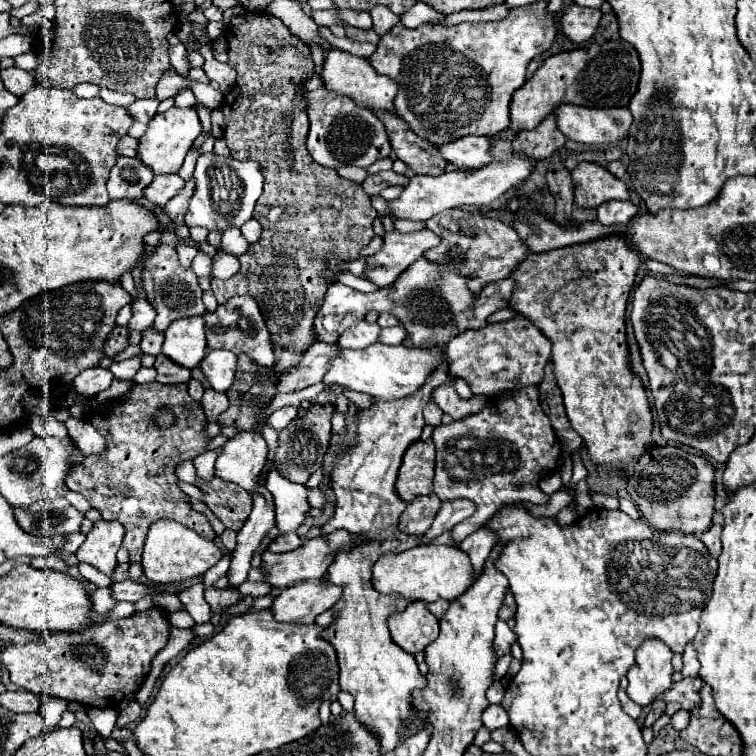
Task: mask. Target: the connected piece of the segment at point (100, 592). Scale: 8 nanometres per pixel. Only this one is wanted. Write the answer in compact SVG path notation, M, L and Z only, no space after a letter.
M104 587L97 589L93 594L90 595L93 610L98 615L106 615L112 607L116 605L116 601L112 599L112 591L110 587Z

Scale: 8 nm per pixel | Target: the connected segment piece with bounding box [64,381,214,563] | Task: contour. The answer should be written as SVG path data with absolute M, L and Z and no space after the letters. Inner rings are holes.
M156 381L134 385L130 393L112 401L112 405L86 413L84 419L106 437L106 449L98 455L84 457L80 463L74 463L70 475L64 481L70 491L84 495L104 519L122 523L126 529L122 547L130 553L130 563L140 561L146 533L158 519L174 519L198 531L204 539L214 539L214 529L202 513L194 511L186 501L174 501L184 499L184 493L178 489L178 479L174 475L176 465L184 459L204 453L206 443L210 441L210 437L204 433L204 411L198 403L188 399L186 391L186 427L170 427L168 431L152 427L154 413L160 409L160 401L166 397L162 389L164 385Z

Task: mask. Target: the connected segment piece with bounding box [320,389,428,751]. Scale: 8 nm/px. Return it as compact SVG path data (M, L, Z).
M420 389L418 393L414 393L414 397L404 397L402 401L372 399L372 405L368 409L358 409L356 439L354 443L350 443L348 451L334 463L334 469L330 473L330 487L334 491L336 507L332 517L320 527L322 535L346 529L350 535L364 539L350 551L338 549L332 565L328 567L324 579L340 585L342 597L332 607L334 621L320 635L322 639L330 641L330 645L334 645L340 667L338 685L342 691L348 691L356 697L356 719L378 733L382 751L394 749L398 745L398 729L402 725L402 719L412 717L412 731L424 727L424 721L414 715L410 693L418 687L424 687L426 679L424 675L420 675L414 657L392 641L386 625L386 619L392 613L406 609L408 603L404 599L384 597L376 593L370 579L372 565L382 553L402 553L420 543L418 539L400 533L396 527L402 511L406 509L406 503L398 497L394 483L406 449L410 447L410 443L420 439L424 427L422 409L426 403L428 395L424 395L424 389Z

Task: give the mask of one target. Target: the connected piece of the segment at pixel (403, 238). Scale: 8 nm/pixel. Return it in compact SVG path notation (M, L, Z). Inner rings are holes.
M428 229L408 235L398 231L386 233L382 249L366 259L366 271L362 277L376 287L390 287L410 263L414 263L424 251L436 247L438 243L440 239Z

